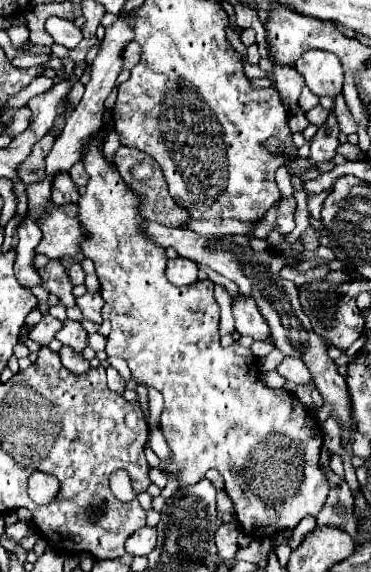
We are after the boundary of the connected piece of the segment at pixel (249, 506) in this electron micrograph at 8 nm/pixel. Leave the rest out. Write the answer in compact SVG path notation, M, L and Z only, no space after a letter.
M94 139L84 157L90 181L86 193L78 199L78 219L86 231L82 253L92 259L96 267L100 295L106 301L102 317L112 321L112 331L106 337L106 353L122 357L136 383L154 387L164 397L160 431L170 447L170 461L160 461L160 469L178 477L180 489L204 479L204 471L210 467L216 469L224 479L226 495L234 503L242 531L252 539L266 539L274 533L294 529L304 517L316 517L328 497L328 479L318 465L322 431L302 403L294 407L296 399L292 393L286 389L270 389L262 383L256 359L248 347L220 345L220 311L210 279L186 287L176 287L166 279L164 249L140 233L140 199L126 187L116 167L106 163L100 145L100 139Z

